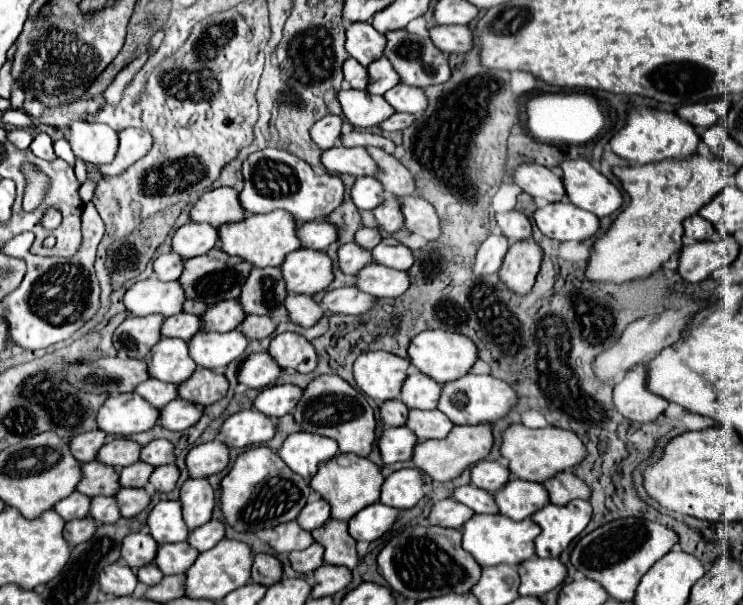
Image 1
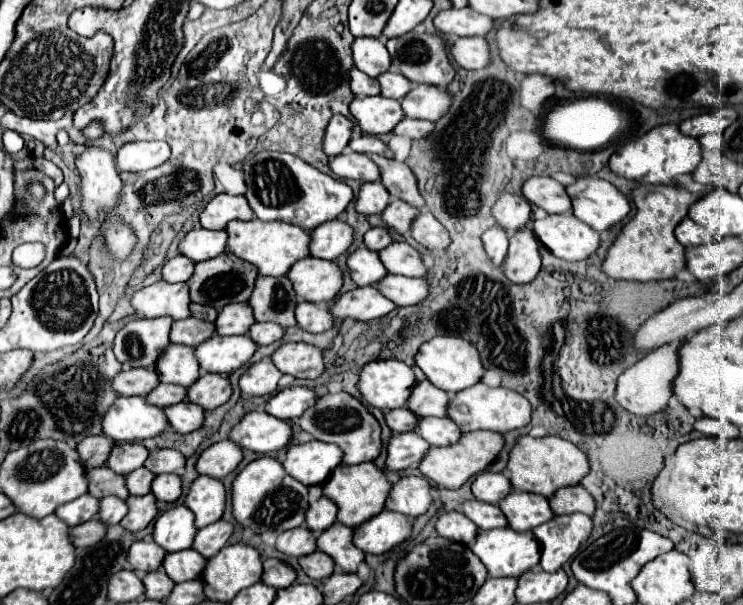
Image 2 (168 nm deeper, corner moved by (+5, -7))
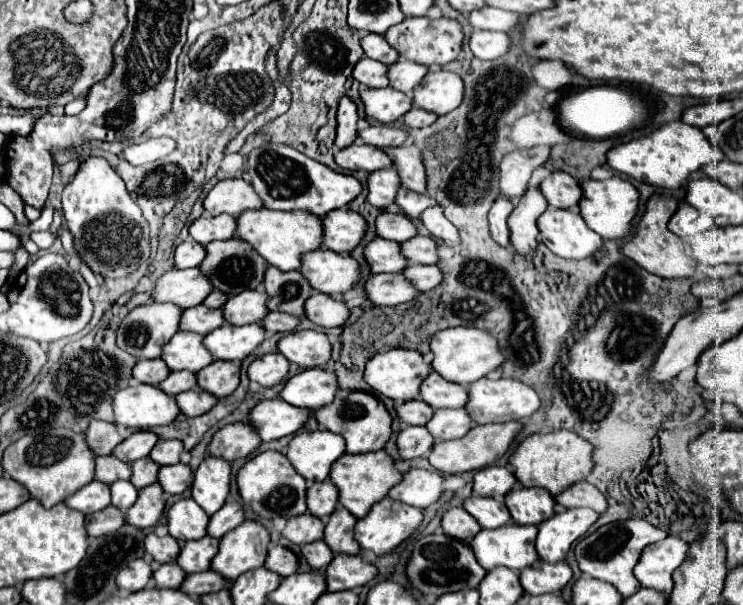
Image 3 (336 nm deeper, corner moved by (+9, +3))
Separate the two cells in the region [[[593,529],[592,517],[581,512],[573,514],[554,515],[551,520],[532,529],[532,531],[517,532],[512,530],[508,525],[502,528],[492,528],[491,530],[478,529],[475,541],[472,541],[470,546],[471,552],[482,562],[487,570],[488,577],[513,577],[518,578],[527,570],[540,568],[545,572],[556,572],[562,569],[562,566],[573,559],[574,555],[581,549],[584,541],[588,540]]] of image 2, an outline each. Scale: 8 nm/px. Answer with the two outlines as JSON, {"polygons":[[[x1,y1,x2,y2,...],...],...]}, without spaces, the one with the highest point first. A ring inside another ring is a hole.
{"polygons":[[[581,512,573,514,554,515,551,520,532,529,535,539,539,541,541,559,539,568,545,572,556,572,562,566,573,559,574,555,581,549,584,541,588,540,593,529,592,517]],[[508,525,502,528,492,528,491,530,478,529,470,550,482,562,487,570,488,577,518,578,527,570,539,568,541,559,539,541,535,539,533,532,517,532]]]}

